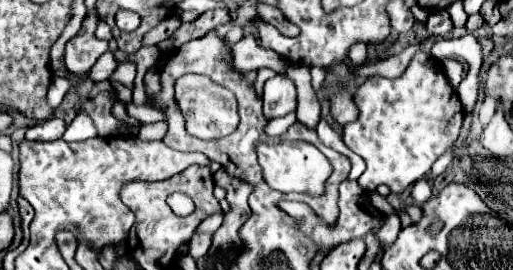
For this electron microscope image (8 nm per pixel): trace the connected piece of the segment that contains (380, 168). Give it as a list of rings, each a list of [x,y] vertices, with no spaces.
[[[418,53],[404,71],[404,75],[398,79],[392,81],[386,77],[366,79],[358,87],[356,105],[360,109],[360,115],[354,123],[342,127],[344,131],[342,139],[348,149],[352,149],[366,161],[366,171],[360,175],[358,185],[368,193],[376,191],[378,185],[388,185],[392,193],[402,193],[406,187],[422,179],[432,169],[432,163],[456,141],[464,119],[464,109],[456,89],[446,79],[440,61],[436,61],[430,53]]]

